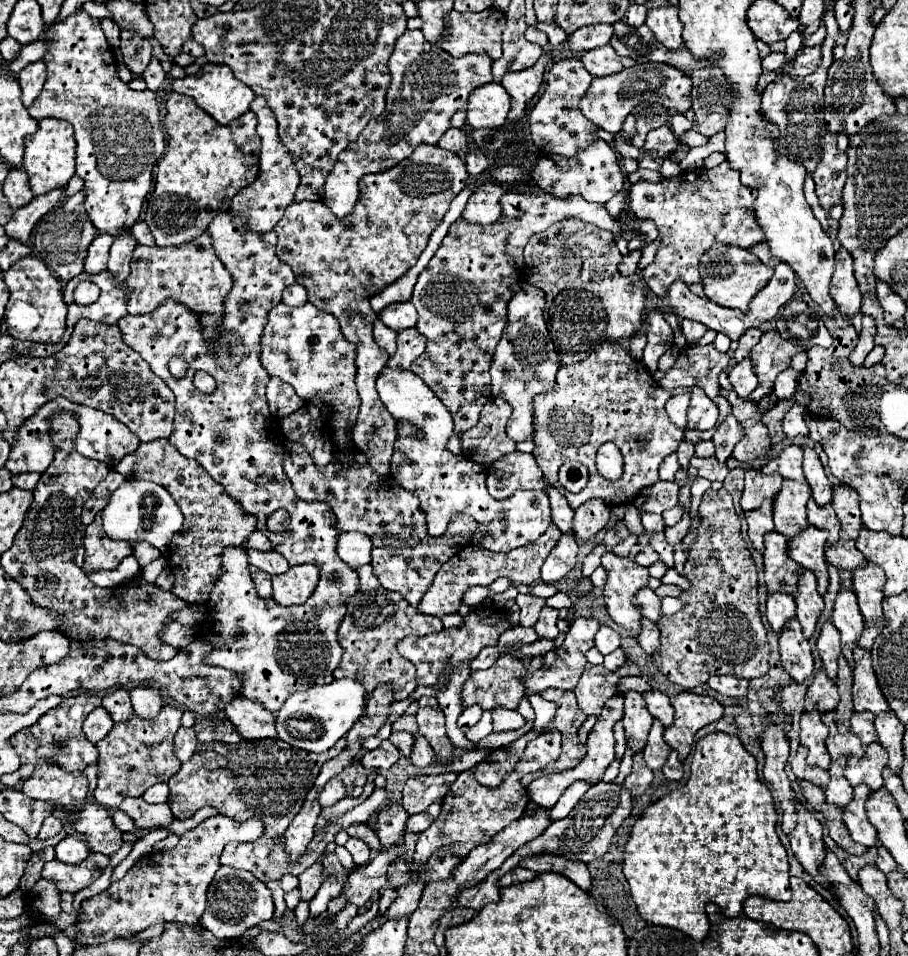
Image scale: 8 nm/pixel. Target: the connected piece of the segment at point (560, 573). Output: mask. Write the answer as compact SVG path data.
M563 535L541 567L541 581L557 583L575 567L575 563L577 563L577 543L573 537Z

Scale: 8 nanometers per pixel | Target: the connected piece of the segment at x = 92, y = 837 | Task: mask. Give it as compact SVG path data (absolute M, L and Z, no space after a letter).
M87 803L79 813L71 815L69 821L87 837L91 851L113 855L123 845L123 833L113 827L109 811L99 803Z

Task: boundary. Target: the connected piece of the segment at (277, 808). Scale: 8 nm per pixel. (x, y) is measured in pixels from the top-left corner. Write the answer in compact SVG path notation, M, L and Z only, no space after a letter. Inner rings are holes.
M197 719L193 725L195 733L197 733L197 749L195 755L183 763L181 771L177 775L173 775L173 779L169 779L169 787L171 787L171 795L169 795L169 807L175 815L175 819L189 819L197 809L211 805L217 807L217 811L221 815L227 815L235 821L245 821L245 819L261 819L265 823L265 835L269 837L281 837L285 833L285 827L289 825L289 821L293 821L293 817L301 811L301 803L305 801L305 795L309 793L309 789L313 787L315 779L317 779L317 771L321 771L321 757L315 753L307 753L307 751L291 751L293 757L285 757L289 755L289 749L285 749L283 743L273 743L273 739L265 739L265 741L247 741L241 739L237 735L237 731L231 725L225 725L227 731L209 731L209 721L207 719ZM273 759L285 761L289 759L289 763L293 765L293 777L281 777L273 773Z

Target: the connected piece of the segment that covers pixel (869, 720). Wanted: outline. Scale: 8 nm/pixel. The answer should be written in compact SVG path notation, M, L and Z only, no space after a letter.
M853 713L851 717L851 733L855 733L863 745L871 745L873 741L877 741L873 719L875 717L871 713Z

